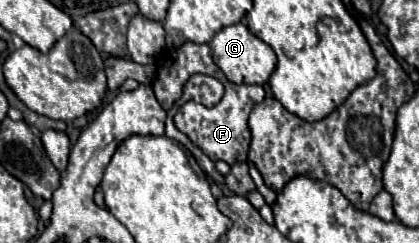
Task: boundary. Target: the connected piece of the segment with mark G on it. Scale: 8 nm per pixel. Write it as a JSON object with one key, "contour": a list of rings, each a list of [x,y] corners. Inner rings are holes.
{"contour":[[[231,24],[215,34],[215,38],[209,42],[209,48],[213,52],[215,64],[221,68],[221,72],[227,76],[227,80],[235,84],[267,84],[269,76],[273,74],[277,66],[277,56],[269,44],[253,36],[245,24]]]}

